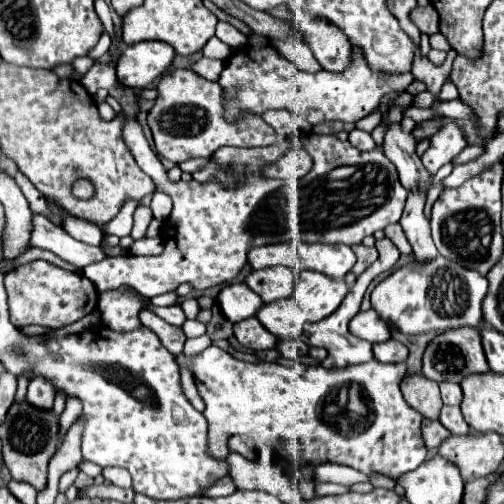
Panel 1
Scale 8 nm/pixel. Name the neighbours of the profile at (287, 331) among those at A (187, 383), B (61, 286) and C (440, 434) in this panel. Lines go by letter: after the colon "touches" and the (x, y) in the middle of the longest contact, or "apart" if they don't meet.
A: apart
B: apart
C: apart

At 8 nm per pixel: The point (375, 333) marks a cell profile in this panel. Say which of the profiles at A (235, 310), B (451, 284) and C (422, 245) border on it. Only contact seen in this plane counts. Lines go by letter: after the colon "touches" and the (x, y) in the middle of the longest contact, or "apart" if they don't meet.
A: apart
B: touches (381, 318)
C: apart

